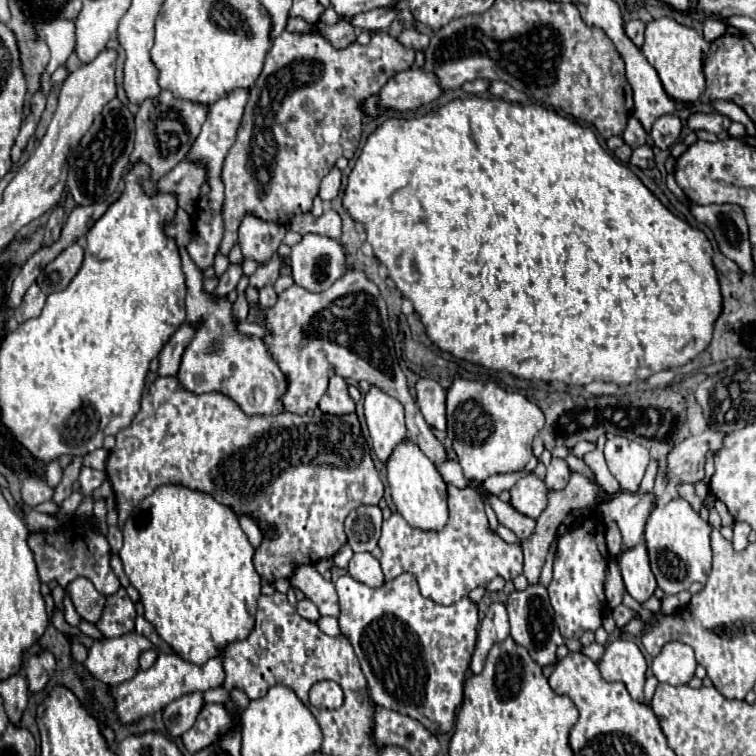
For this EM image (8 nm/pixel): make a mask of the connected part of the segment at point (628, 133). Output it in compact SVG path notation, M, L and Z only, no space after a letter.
M630 117L628 127L626 127L626 131L624 131L622 139L624 139L624 143L626 143L626 145L630 145L632 149L636 149L636 147L640 147L640 145L646 145L646 143L648 143L648 135L646 135L644 127L640 125L640 121L638 121L636 117Z

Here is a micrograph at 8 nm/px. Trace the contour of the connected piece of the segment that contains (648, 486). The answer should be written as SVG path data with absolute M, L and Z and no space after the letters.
M652 461L652 463L648 465L648 469L646 469L646 473L644 473L644 479L642 479L642 483L640 483L640 489L638 489L636 493L648 493L648 491L652 491L656 469L658 469L658 463Z

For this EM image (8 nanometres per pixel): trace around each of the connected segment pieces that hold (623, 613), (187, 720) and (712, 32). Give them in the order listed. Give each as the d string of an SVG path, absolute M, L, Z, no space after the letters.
M618 605L618 607L612 611L612 617L614 617L614 621L616 621L616 627L618 627L618 629L622 629L626 623L630 623L630 621L632 621L632 617L638 617L638 619L640 619L640 615L638 615L636 611L628 609L626 605Z
M196 691L196 693L188 693L176 701L172 701L166 709L164 709L164 723L166 729L174 735L180 737L182 733L186 733L194 721L196 715L202 711L204 707L204 693Z
M716 19L704 21L704 37L706 37L706 41L714 41L714 39L722 37L724 33L726 33L726 23L716 21Z

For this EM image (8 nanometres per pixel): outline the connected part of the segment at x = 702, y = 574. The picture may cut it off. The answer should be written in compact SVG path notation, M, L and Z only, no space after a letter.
M678 497L666 505L658 505L646 521L646 547L650 553L652 573L658 581L658 587L666 595L674 595L686 591L692 583L706 583L710 565L712 565L712 549L710 549L710 523L706 523L686 499Z

